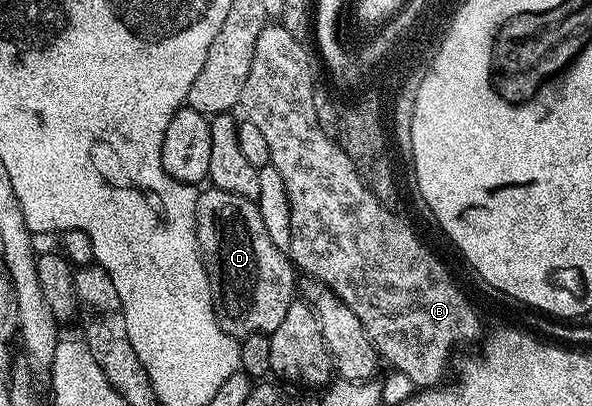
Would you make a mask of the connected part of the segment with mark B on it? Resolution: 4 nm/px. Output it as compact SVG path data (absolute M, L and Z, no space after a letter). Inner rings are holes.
M266 25L263 33L259 33L259 37L255 41L255 53L251 61L251 73L247 73L247 81L243 85L243 93L241 94L240 110L245 110L244 118L251 124L257 126L263 133L263 138L267 141L267 149L269 150L269 162L272 170L277 170L277 175L281 178L281 187L285 190L285 199L289 202L289 247L287 246L287 254L296 270L302 276L312 280L317 280L329 290L333 290L335 296L347 305L351 312L362 322L363 329L367 333L367 337L373 342L374 349L382 360L385 359L394 368L396 374L404 375L409 379L414 388L424 389L426 387L438 386L446 378L445 366L450 366L450 359L454 352L456 343L464 342L465 339L470 339L471 342L478 342L482 335L478 332L477 319L474 318L473 312L466 306L465 300L461 299L461 295L457 294L453 285L449 283L448 276L437 266L434 259L431 258L434 250L426 240L421 240L407 224L404 223L400 214L393 214L389 207L380 199L376 199L371 193L371 189L359 177L359 173L355 169L355 165L351 165L351 157L347 157L347 153L340 145L336 138L333 139L327 132L321 128L321 119L317 116L317 99L313 96L313 63L305 56L305 51L301 48L302 40L292 35L287 29L280 25Z

